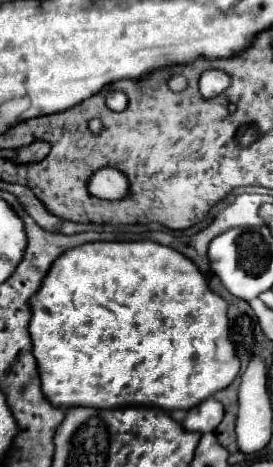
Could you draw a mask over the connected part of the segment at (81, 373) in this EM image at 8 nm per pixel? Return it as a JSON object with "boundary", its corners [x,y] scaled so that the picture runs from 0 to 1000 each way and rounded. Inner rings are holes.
{"boundary":[[[344,516],[249,533],[190,563],[168,597],[154,602],[154,615],[110,640],[110,657],[117,657],[110,722],[125,739],[125,764],[139,773],[154,837],[168,850],[190,850],[190,867],[205,872],[249,876],[271,867],[300,867],[352,876],[425,876],[462,867],[549,867],[549,872],[593,872],[601,880],[637,876],[689,880],[725,863],[740,863],[747,854],[777,850],[791,837],[828,833],[879,794],[879,769],[857,764],[857,743],[835,726],[835,675],[828,675],[835,649],[821,645],[821,636],[806,636],[762,615],[762,597],[733,585],[711,559],[696,559],[645,533],[586,525],[571,516]]]}

